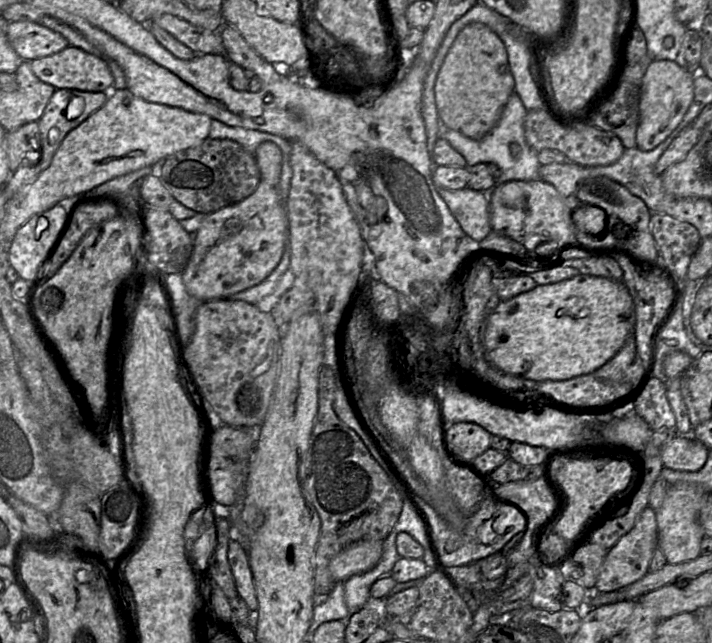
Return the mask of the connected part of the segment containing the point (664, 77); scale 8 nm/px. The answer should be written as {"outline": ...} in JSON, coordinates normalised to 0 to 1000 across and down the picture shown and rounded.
{"outline":[[[917,93],[902,123],[897,157],[895,230],[913,235],[930,222],[955,193],[975,154],[975,112],[942,93]]]}

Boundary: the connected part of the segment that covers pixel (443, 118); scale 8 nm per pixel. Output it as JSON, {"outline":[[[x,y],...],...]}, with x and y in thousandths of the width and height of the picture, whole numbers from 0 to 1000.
{"outline":[[[662,36],[642,54],[615,112],[611,154],[618,191],[673,218],[699,191],[723,128],[706,64],[685,40]]]}

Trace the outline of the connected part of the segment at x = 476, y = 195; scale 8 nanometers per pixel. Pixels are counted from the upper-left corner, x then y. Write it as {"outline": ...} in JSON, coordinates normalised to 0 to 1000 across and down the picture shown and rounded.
{"outline":[[[659,289],[643,295],[615,291],[617,303],[628,317],[652,361],[670,376],[676,376],[691,359],[687,331],[687,299],[669,297]]]}

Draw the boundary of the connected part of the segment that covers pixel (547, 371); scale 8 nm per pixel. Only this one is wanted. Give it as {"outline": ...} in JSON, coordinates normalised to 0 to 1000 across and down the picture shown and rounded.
{"outline":[[[813,426],[805,432],[782,440],[754,443],[750,449],[732,456],[712,468],[702,468],[701,474],[687,488],[677,509],[677,537],[683,560],[695,572],[723,585],[750,593],[796,591],[836,579],[858,560],[875,540],[886,519],[890,519],[892,474],[875,437],[861,437],[854,432]]]}

